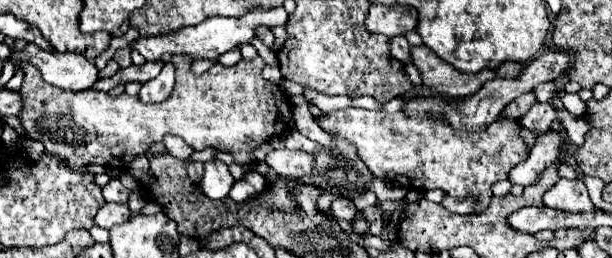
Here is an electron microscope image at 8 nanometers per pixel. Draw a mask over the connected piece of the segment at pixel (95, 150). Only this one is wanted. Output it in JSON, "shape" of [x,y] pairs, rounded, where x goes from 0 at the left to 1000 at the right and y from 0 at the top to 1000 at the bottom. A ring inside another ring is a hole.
{"shape":[[[286,217],[296,310],[286,310],[279,372],[263,403],[230,403],[224,372],[198,364],[181,380],[172,357],[113,357],[87,341],[67,310],[60,264],[38,264],[41,310],[34,372],[41,372],[41,434],[34,473],[47,535],[64,543],[87,605],[106,605],[119,636],[168,636],[178,651],[204,651],[208,628],[237,597],[247,558],[263,550],[273,519],[299,535],[315,581],[351,574],[374,589],[384,636],[404,643],[417,628],[413,581],[472,496],[479,450],[472,380],[446,318],[426,295],[430,233],[391,233],[384,256],[351,240],[335,287],[312,287],[312,233]]]}

